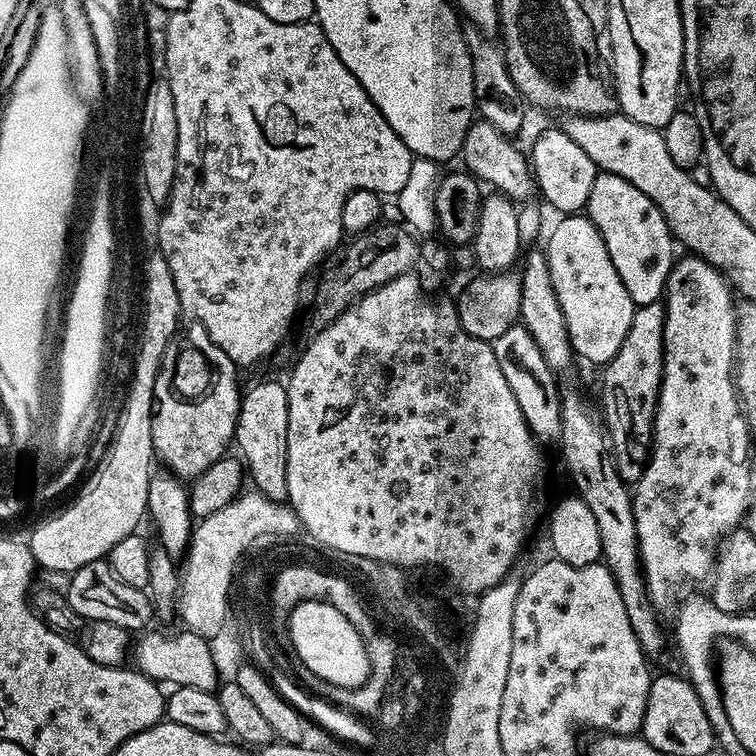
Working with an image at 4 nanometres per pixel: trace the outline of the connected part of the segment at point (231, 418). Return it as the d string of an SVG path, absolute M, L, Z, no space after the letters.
M201 324L189 325L175 337L160 363L152 395L155 459L181 478L201 476L214 462L225 459L224 451L228 444L230 448L236 434L242 395L241 389L236 389L236 363L213 342Z

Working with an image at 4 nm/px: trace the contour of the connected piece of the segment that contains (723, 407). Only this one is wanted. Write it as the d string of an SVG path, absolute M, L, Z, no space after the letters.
M684 254L672 266L672 273L668 276L668 286L662 297L666 310L664 323L664 377L660 383L660 397L656 403L656 417L652 419L652 447L648 453L648 463L644 465L642 478L634 485L632 492L632 509L634 522L638 530L638 546L640 547L640 567L644 569L644 581L648 587L648 596L656 611L664 614L667 608L675 609L678 601L685 595L687 584L696 584L699 580L707 581L713 575L716 567L718 549L729 532L735 532L741 527L747 517L752 500L752 440L754 433L748 429L748 420L744 416L744 409L736 390L734 365L736 363L736 306L734 289L727 277L714 265L708 264L700 256Z

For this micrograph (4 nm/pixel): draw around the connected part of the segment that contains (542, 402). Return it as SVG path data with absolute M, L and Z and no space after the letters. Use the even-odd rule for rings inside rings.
M518 322L513 328L506 330L502 338L491 341L491 346L498 358L498 366L502 366L502 374L522 409L532 435L540 442L559 441L560 385L550 366L546 366L546 358L542 358L542 350L538 350L534 334L530 334L530 330Z

